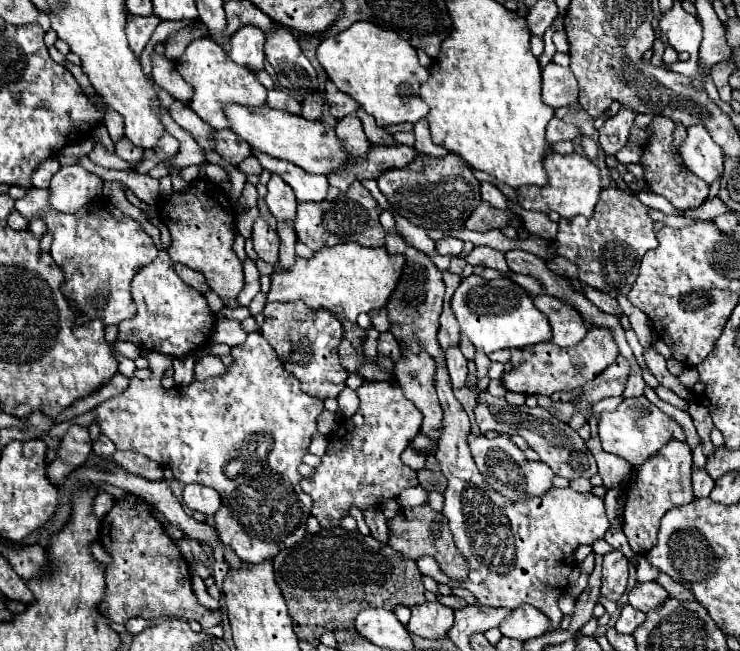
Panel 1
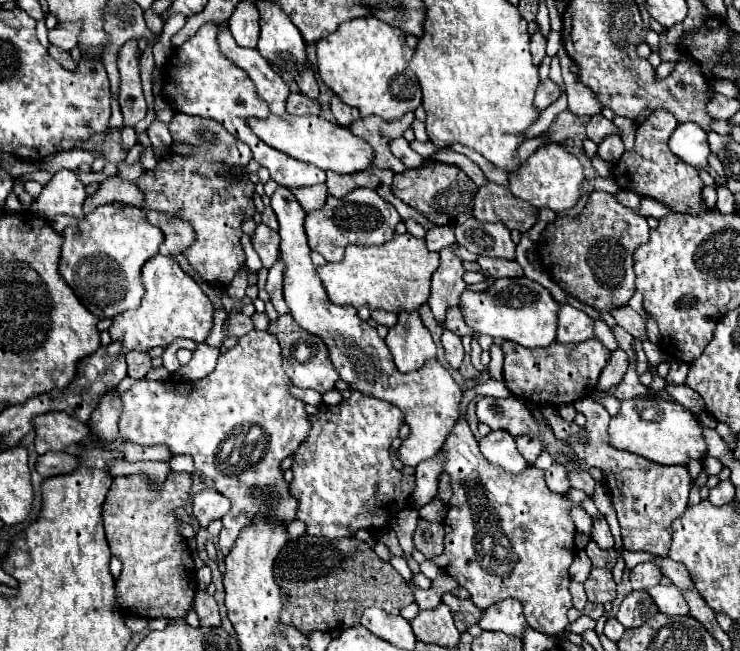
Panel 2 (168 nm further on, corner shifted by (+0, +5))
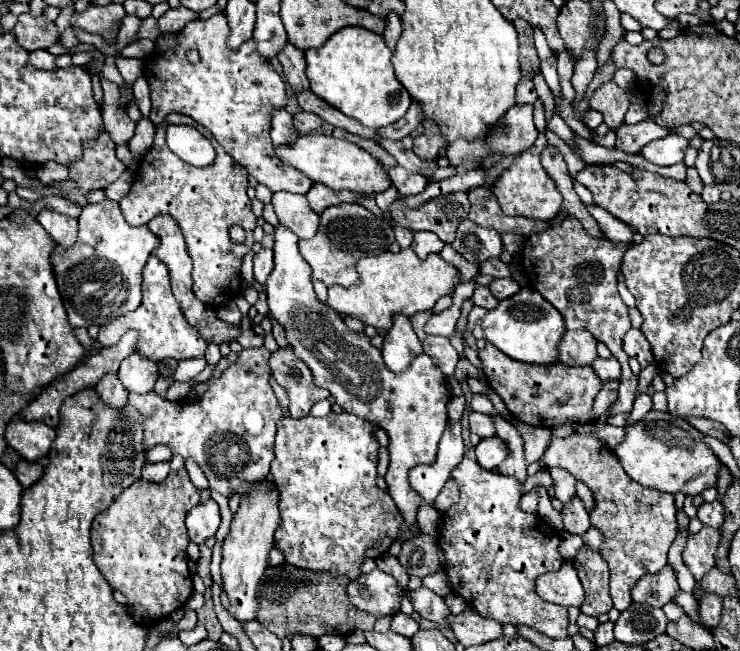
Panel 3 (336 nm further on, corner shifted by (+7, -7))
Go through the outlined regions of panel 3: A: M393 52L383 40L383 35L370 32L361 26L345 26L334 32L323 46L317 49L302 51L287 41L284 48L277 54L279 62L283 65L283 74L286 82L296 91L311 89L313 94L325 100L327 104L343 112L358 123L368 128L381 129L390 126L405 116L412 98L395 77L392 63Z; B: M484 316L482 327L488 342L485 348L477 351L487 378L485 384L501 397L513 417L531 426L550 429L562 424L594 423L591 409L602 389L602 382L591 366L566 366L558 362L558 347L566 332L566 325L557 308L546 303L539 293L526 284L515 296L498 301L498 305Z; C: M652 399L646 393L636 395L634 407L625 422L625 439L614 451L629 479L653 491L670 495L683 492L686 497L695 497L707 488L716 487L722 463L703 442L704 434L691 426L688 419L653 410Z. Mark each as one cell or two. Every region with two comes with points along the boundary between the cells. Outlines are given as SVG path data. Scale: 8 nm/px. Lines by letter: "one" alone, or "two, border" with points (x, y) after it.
A: two, border (304, 51), (304, 74), (309, 88)
B: two, border (488, 341), (510, 358), (516, 358), (524, 363), (544, 366), (557, 361)
C: two, border (651, 408), (637, 421), (625, 427)

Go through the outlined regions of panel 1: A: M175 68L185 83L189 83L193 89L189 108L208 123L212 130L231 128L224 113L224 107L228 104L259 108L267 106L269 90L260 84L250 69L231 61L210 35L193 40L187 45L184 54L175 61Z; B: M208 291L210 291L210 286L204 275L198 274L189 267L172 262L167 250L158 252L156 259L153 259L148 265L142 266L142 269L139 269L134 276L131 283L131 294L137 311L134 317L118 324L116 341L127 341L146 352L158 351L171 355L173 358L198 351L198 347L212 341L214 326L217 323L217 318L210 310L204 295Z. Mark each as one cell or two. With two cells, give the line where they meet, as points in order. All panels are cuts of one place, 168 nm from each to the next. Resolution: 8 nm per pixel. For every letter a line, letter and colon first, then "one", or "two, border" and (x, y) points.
A: one
B: two, border (175, 264), (173, 270), (187, 284), (203, 294)

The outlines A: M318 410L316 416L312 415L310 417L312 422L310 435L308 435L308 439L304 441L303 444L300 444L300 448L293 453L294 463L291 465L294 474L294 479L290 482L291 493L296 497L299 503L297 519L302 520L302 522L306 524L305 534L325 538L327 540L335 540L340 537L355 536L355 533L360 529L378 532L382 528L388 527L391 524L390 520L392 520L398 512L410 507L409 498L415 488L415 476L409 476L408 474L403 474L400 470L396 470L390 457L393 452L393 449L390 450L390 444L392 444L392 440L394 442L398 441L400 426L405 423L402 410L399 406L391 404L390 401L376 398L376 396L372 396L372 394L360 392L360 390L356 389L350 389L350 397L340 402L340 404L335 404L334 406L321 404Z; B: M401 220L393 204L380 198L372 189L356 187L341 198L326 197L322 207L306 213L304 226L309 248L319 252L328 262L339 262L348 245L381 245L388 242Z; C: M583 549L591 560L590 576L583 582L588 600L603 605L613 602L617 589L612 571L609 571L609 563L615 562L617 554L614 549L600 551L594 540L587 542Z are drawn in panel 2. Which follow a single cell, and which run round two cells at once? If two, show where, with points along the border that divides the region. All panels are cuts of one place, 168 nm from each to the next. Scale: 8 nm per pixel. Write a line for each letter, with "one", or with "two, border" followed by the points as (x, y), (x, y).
A: one
B: one
C: one

